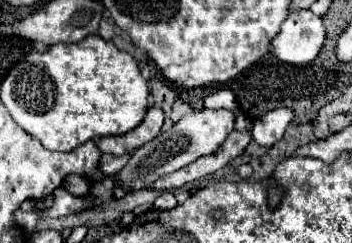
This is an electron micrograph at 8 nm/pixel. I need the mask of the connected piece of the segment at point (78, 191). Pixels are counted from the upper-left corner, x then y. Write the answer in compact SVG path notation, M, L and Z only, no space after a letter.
M69 175L65 178L63 187L74 196L82 196L88 193L90 184L80 175Z

